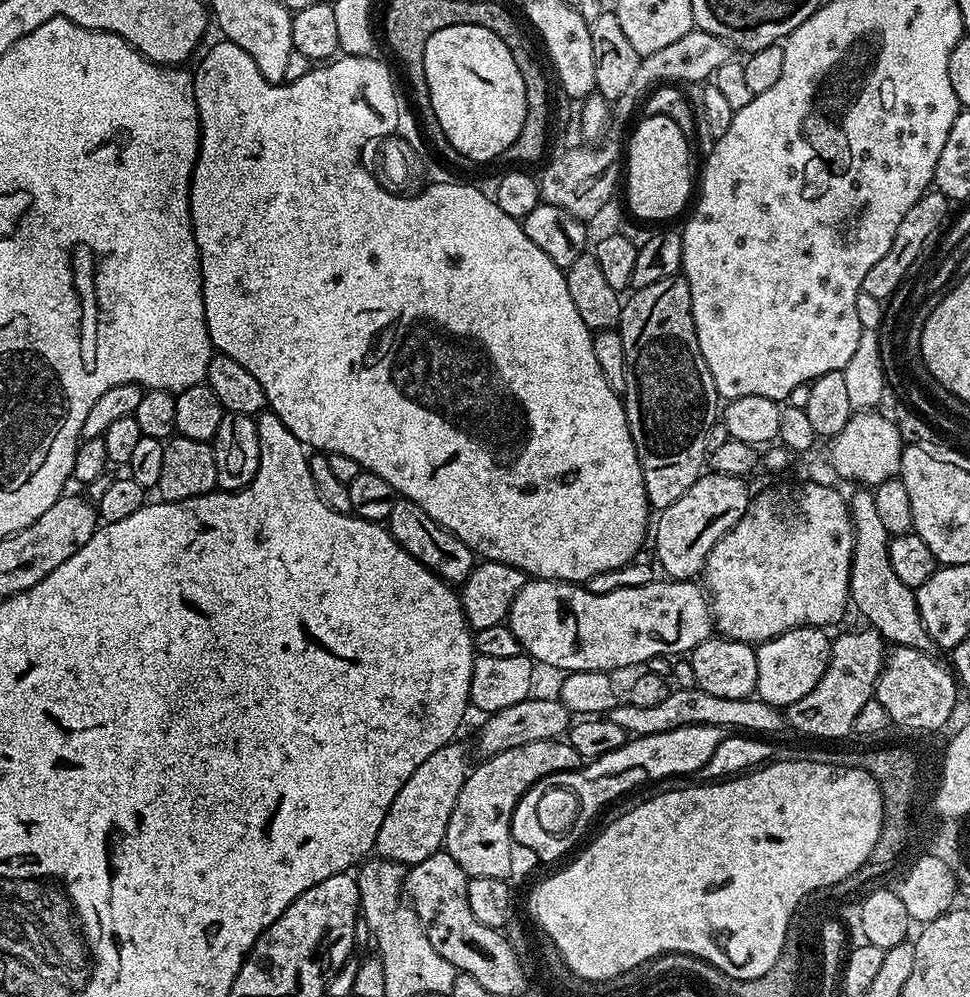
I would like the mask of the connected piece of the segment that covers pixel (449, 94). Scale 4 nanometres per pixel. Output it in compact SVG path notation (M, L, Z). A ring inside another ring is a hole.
M453 26L434 30L432 37L424 44L422 79L428 87L430 106L438 118L438 126L442 126L442 131L454 150L458 150L471 162L492 160L495 156L503 157L505 148L518 138L519 131L526 122L526 86L521 84L518 70L513 65L510 46L506 46L506 42L502 42L502 38L494 34L494 30L479 26Z

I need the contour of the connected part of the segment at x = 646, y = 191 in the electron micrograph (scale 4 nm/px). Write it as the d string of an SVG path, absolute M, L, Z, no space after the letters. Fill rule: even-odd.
M644 116L641 124L632 132L632 141L628 144L628 202L627 211L640 222L650 220L668 220L676 216L689 204L694 196L694 176L692 180L692 152L688 149L689 137L678 130L675 122L665 116Z

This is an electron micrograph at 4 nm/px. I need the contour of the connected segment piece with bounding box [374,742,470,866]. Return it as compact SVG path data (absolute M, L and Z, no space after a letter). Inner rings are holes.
M460 742L434 750L434 754L430 754L430 758L426 758L426 762L422 762L422 766L418 766L410 778L406 778L402 790L398 790L394 802L390 802L382 830L378 830L375 855L381 860L411 866L441 851L450 814L454 814L454 802L458 802L458 794L462 791L469 771L468 752Z

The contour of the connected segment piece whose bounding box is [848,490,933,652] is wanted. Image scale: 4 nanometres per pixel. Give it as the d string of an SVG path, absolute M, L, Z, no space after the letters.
M856 490L856 493L850 496L848 513L852 516L854 534L852 569L848 587L851 607L853 609L856 607L864 615L863 623L874 629L889 645L928 652L933 647L932 639L930 634L926 634L926 626L922 626L915 591L910 586L906 586L906 582L902 582L902 578L894 574L894 566L890 566L888 553L890 537L886 526L882 526L878 509L874 506L872 492Z

